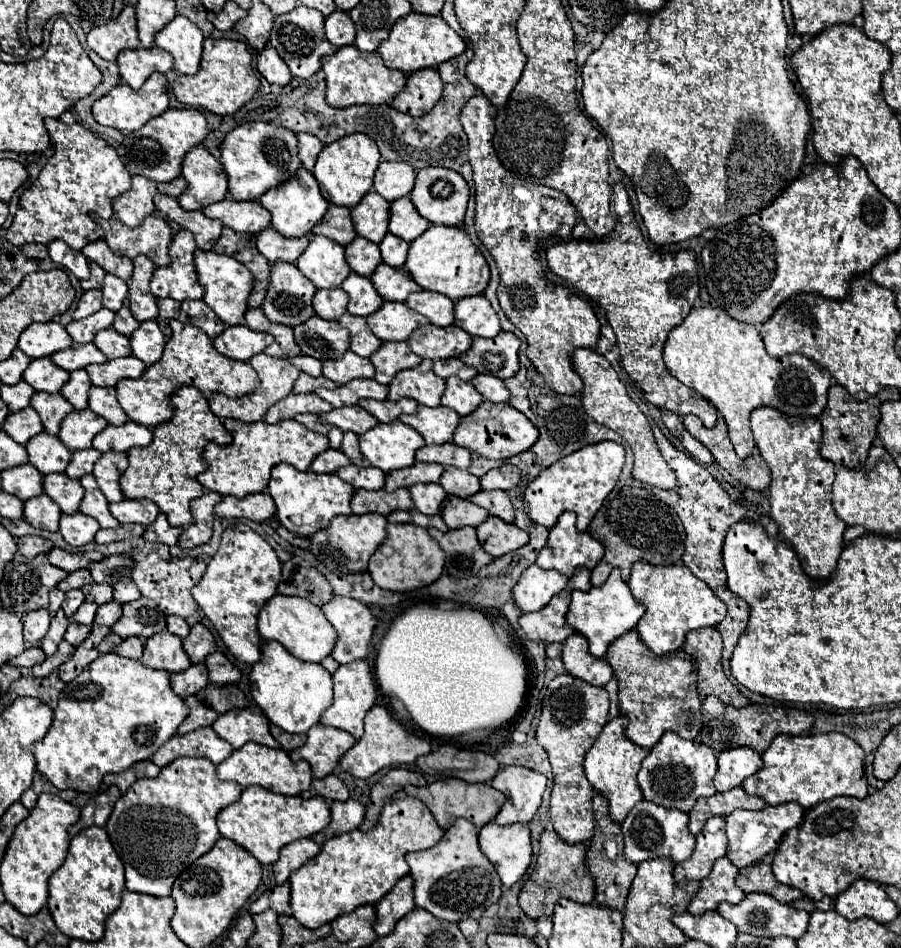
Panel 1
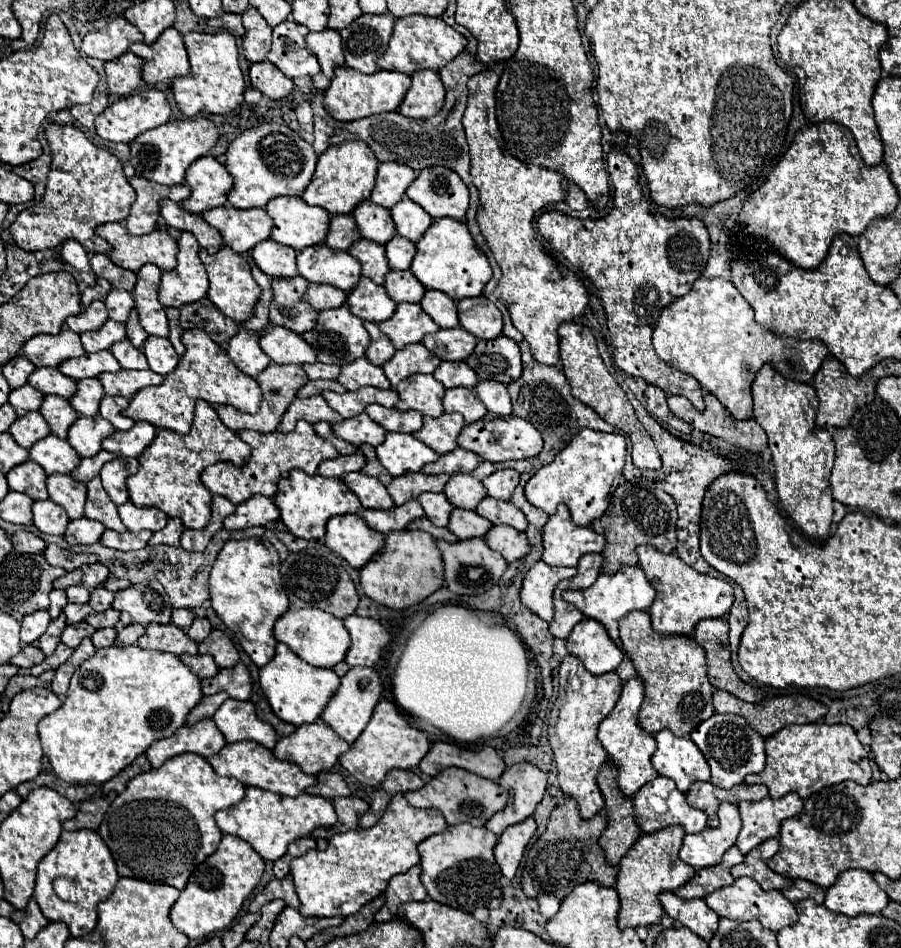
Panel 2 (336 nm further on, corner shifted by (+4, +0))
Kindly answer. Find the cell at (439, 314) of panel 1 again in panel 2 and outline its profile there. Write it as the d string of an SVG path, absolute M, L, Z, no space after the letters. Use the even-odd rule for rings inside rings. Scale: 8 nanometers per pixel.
M426 291L420 301L422 309L434 319L438 327L456 327L456 301L442 291Z

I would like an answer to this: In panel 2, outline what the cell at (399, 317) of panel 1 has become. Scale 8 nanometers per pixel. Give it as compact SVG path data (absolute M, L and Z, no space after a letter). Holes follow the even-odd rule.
M398 303L394 315L382 323L378 323L384 335L390 337L396 349L402 349L410 343L420 343L424 335L436 333L440 327L422 311L420 305L414 303Z

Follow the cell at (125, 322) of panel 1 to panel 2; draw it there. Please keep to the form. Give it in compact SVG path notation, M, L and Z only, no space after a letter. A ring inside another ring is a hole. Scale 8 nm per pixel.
M136 309L130 311L128 315L128 321L126 321L126 339L136 347L136 349L142 349L142 343L144 339L148 337L148 333L142 329L142 325L138 323L138 315L136 315Z

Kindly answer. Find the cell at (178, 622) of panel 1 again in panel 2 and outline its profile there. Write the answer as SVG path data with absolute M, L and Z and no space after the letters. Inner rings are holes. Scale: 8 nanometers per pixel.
M172 609L172 623L180 629L188 629L190 623L194 621L194 613L188 611L188 609Z

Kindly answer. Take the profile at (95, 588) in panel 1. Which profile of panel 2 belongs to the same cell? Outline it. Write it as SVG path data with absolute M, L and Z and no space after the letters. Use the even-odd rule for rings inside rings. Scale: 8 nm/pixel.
M100 585L100 587L96 587L96 589L90 593L88 605L90 605L94 611L106 611L106 609L112 605L112 601L114 601L114 593L108 591L108 589L104 589L104 587Z

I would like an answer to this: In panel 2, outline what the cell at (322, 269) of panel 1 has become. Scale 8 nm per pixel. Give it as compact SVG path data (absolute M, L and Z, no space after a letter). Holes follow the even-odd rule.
M320 243L298 253L298 273L310 283L328 283L350 291L360 279L360 263L348 251L330 249Z

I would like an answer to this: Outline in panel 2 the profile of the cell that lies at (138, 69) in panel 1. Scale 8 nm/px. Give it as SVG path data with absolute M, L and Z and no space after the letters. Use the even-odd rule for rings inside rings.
M126 51L114 61L104 63L108 75L108 93L110 95L132 95L142 85L142 59L132 51Z

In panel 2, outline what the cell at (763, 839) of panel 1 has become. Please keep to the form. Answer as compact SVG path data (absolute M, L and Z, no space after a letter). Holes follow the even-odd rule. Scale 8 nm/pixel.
M788 793L780 799L764 797L762 801L742 801L738 809L742 817L742 829L736 847L742 855L746 855L762 841L776 837L780 823L802 811L802 799L796 793Z

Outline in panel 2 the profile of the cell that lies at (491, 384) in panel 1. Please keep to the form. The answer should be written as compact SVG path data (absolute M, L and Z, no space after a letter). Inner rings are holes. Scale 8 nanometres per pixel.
M480 381L472 391L486 405L488 413L498 417L508 417L512 413L512 403L506 385L498 381Z

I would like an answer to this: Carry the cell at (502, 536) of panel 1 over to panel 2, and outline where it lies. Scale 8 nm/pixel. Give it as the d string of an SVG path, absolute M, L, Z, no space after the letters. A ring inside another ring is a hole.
M494 525L486 537L486 545L494 551L498 551L508 563L522 559L530 551L530 543L526 533L510 527L510 525Z

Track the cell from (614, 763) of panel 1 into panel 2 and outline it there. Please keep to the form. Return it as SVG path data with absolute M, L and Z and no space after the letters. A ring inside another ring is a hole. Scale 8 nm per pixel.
M634 677L624 685L616 707L612 709L608 717L604 717L604 721L600 723L600 731L598 731L598 741L606 749L608 759L618 767L616 781L624 797L632 797L636 791L640 791L646 783L650 783L658 775L650 763L650 757L656 751L656 739L650 733L646 733L636 721L642 699L644 699L644 685L638 677Z

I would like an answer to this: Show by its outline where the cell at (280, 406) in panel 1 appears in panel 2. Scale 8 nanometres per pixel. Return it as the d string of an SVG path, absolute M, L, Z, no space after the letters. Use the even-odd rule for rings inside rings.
M312 395L306 399L294 399L290 403L290 407L286 409L278 431L282 431L282 433L292 431L298 419L304 419L308 423L318 423L318 421L336 423L336 421L342 421L342 415L338 415L332 407L328 407L328 403L324 401L322 395Z

